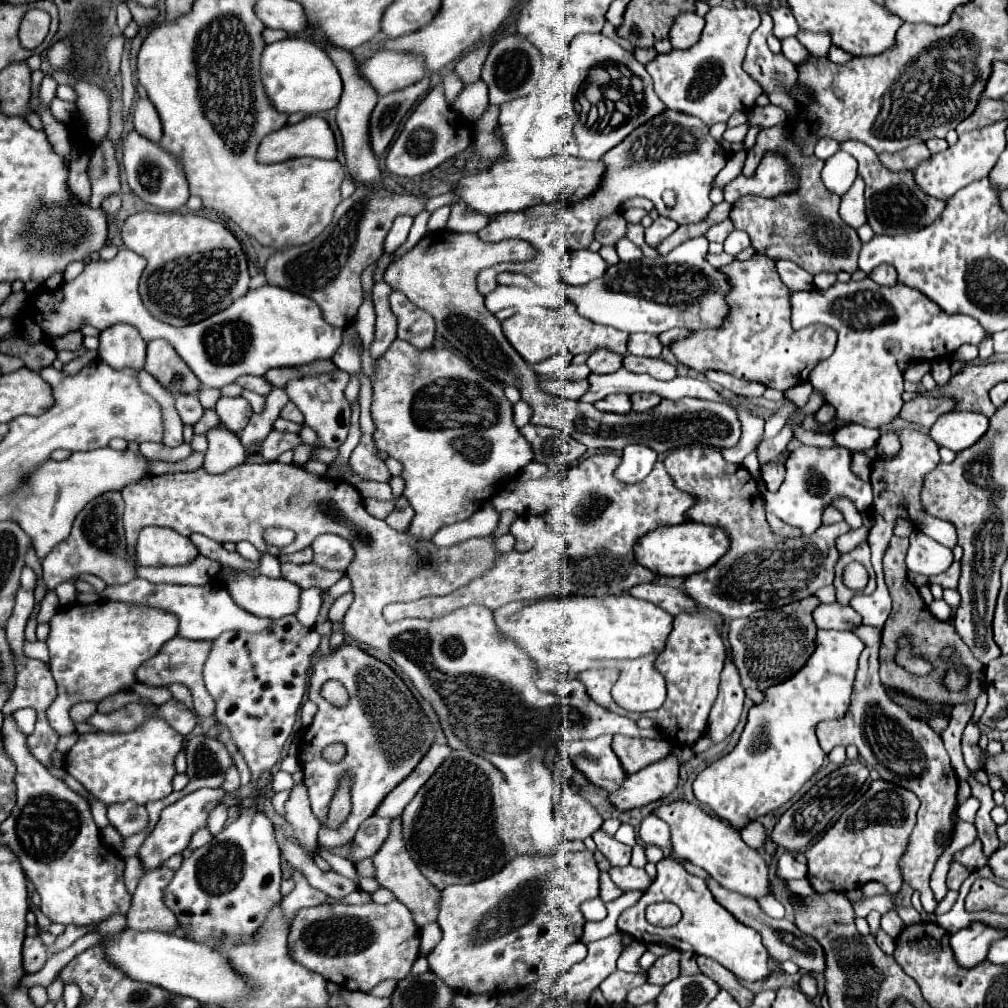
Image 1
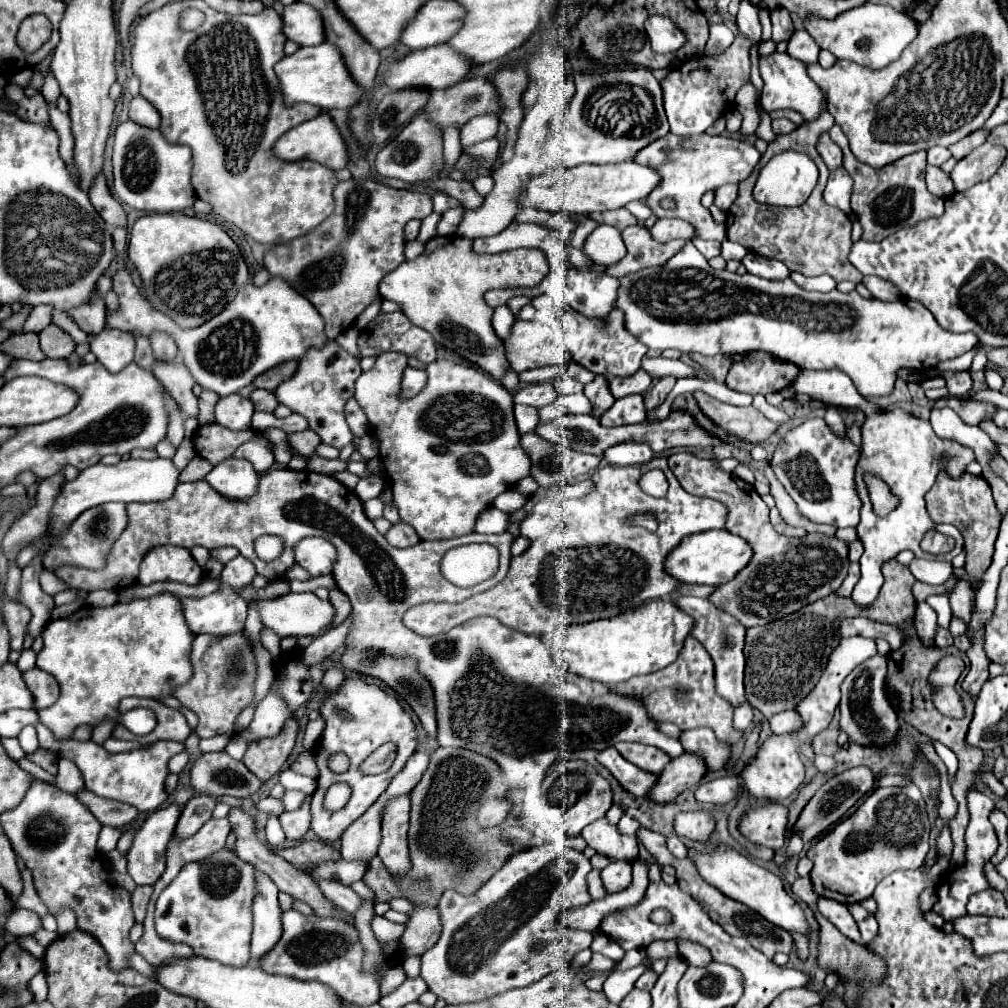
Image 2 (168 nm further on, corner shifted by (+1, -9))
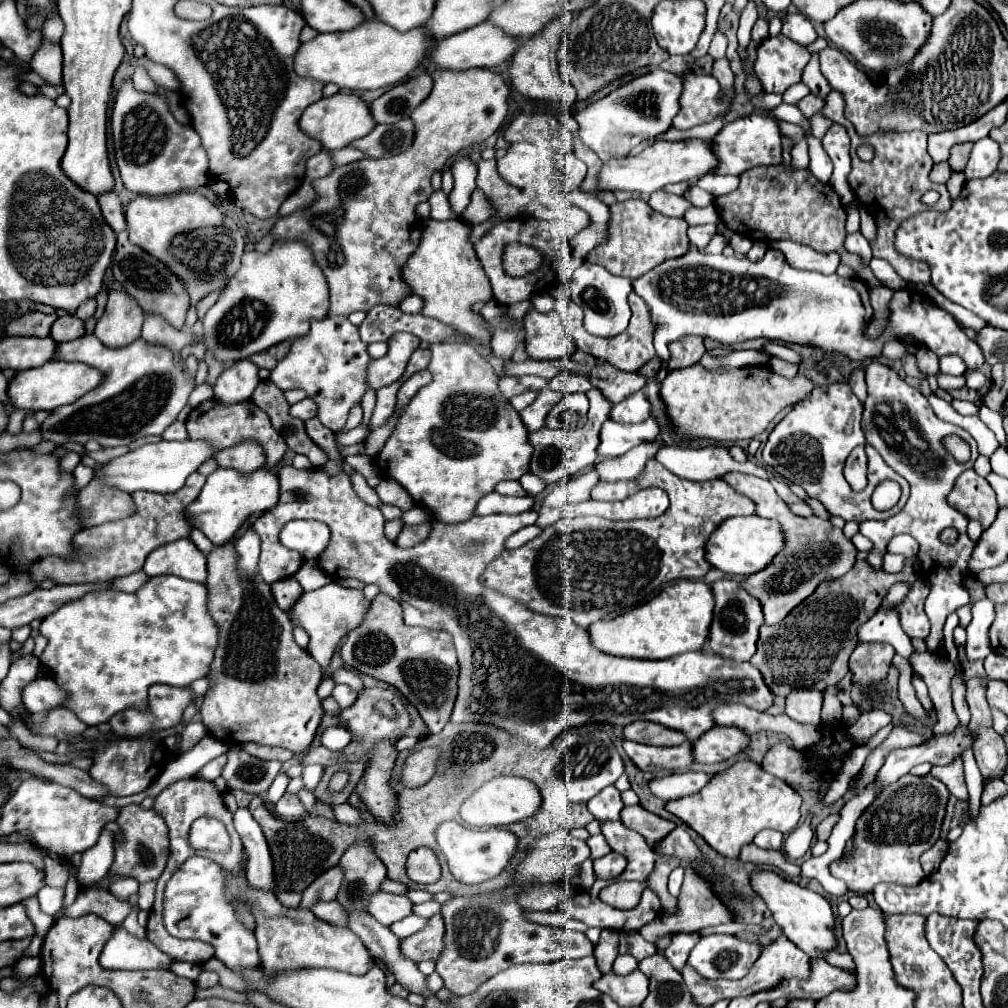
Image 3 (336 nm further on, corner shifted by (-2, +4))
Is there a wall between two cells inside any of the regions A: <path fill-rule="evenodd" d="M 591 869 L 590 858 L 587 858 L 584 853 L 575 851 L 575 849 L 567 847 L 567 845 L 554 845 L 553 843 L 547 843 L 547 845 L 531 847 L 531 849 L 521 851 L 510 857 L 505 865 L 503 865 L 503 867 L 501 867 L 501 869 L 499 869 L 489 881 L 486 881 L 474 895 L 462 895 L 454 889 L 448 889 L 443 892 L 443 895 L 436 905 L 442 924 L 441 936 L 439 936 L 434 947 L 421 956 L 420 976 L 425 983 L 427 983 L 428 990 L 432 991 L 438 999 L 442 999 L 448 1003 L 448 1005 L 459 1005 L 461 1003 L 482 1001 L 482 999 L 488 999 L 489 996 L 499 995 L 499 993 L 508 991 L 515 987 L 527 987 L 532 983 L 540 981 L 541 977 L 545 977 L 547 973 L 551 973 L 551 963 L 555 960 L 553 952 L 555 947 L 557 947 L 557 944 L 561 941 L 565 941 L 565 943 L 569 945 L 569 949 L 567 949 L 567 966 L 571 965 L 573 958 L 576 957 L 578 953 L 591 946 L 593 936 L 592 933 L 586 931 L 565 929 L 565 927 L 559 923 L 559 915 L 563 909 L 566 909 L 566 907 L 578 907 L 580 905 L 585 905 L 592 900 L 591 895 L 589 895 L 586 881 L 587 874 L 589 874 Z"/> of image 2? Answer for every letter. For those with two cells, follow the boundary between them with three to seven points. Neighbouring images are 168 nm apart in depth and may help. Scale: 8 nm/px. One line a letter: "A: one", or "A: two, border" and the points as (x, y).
A: one

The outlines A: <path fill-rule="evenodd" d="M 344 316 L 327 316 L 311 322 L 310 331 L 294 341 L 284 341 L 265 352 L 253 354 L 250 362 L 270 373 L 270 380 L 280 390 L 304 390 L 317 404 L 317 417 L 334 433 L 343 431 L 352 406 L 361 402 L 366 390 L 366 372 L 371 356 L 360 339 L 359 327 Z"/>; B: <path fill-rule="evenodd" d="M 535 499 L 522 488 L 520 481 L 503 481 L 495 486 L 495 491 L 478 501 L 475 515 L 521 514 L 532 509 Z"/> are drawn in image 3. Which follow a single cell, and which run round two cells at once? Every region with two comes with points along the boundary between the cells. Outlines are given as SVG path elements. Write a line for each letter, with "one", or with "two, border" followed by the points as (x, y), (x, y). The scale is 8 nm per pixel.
A: two, border (292, 341), (287, 353), (271, 371)
B: two, border (495, 490), (497, 493), (504, 495), (527, 495)

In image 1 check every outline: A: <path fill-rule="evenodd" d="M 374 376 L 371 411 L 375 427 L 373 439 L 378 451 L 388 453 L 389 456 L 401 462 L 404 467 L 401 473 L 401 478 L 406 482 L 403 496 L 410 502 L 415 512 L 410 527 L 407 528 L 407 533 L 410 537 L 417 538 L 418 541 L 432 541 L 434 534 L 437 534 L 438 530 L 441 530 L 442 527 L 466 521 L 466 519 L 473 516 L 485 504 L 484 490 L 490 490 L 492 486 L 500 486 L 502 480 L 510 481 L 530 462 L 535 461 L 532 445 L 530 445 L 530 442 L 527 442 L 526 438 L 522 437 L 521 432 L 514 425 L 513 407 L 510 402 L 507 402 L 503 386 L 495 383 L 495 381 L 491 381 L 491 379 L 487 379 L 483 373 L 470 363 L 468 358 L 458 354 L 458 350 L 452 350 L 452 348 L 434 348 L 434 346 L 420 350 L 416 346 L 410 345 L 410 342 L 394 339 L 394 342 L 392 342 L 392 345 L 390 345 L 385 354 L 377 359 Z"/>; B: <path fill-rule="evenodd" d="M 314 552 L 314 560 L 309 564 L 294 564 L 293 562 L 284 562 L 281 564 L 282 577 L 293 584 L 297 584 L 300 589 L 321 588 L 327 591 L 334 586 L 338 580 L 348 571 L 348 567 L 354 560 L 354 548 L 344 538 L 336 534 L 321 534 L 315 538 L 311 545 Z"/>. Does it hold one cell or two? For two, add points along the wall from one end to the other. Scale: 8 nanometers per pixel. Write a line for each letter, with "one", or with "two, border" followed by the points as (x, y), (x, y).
A: one
B: two, border (313, 562), (327, 569), (344, 573)

